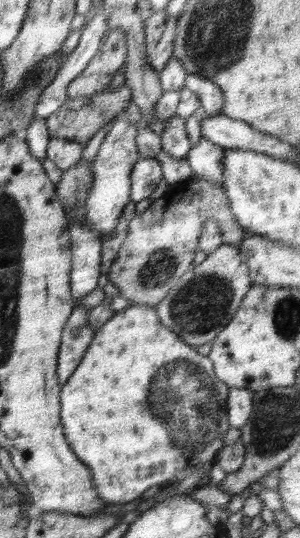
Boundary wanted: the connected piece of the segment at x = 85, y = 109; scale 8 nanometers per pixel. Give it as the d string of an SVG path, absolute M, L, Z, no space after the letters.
M126 84L112 90L108 86L102 92L92 96L67 99L56 110L56 113L47 116L46 127L48 127L48 133L51 137L85 144L101 127L122 119L130 101L132 101L132 91Z

